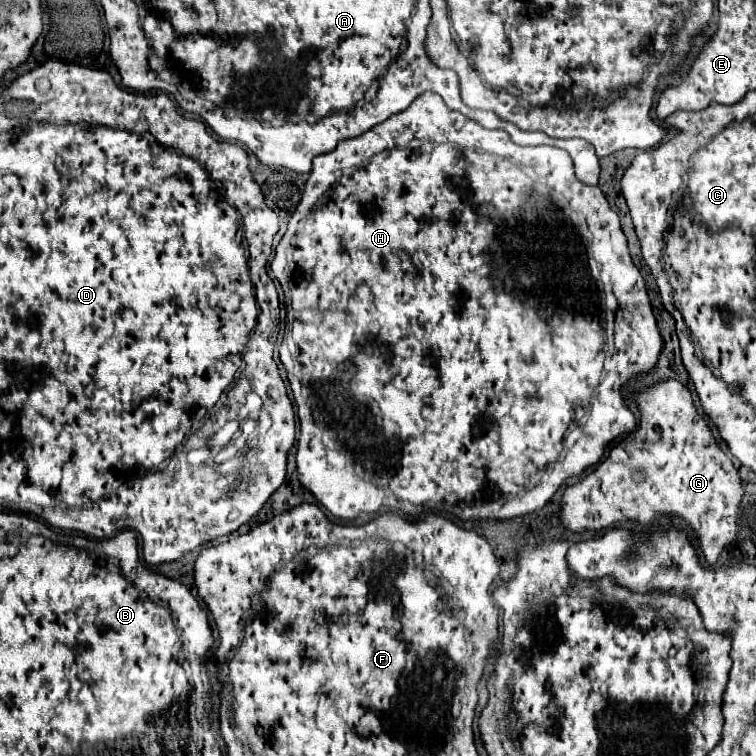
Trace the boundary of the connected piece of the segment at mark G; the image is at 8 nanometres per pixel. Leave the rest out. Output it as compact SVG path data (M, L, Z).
M670 377L634 393L634 403L640 411L640 423L636 431L626 435L608 453L608 457L604 457L586 477L582 477L582 481L570 485L564 491L564 497L560 501L560 521L564 529L580 533L608 529L618 521L638 521L642 525L650 525L662 515L676 515L688 527L692 527L706 563L712 565L728 545L740 541L738 509L744 499L742 477L728 455L720 449L706 419L702 419L702 415L694 407L688 387L684 387L678 379Z

